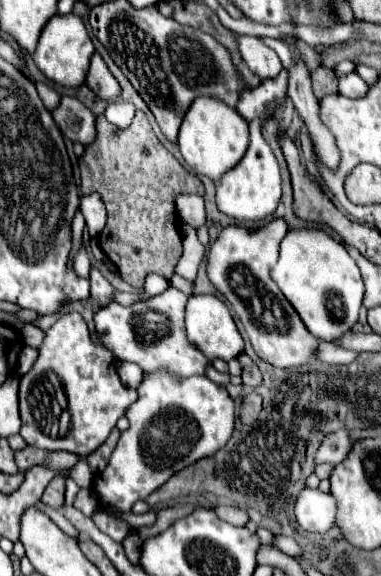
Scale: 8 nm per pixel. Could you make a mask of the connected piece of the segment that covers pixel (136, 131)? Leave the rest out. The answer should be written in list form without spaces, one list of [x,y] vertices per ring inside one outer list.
[[[136,110],[132,126],[126,130],[116,128],[104,116],[96,120],[98,136],[92,146],[86,148],[84,156],[80,158],[80,188],[84,194],[98,192],[108,208],[108,222],[100,234],[100,246],[104,254],[112,260],[112,264],[122,274],[122,280],[134,288],[142,288],[148,274],[160,274],[164,278],[172,278],[172,272],[182,256],[182,234],[178,226],[174,198],[178,194],[204,194],[204,186],[196,174],[190,174],[182,168],[182,164],[158,142],[156,134],[150,128],[148,118],[144,112]]]

